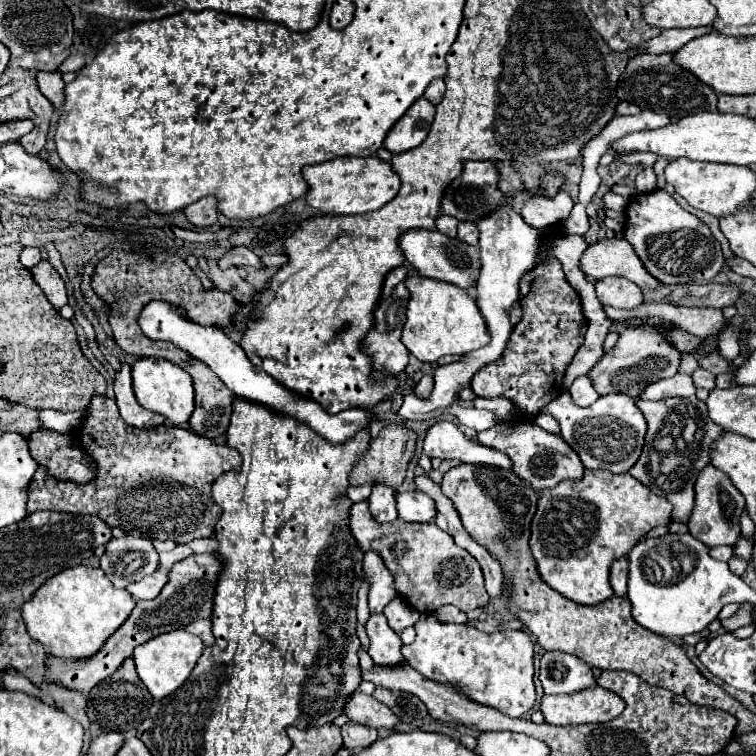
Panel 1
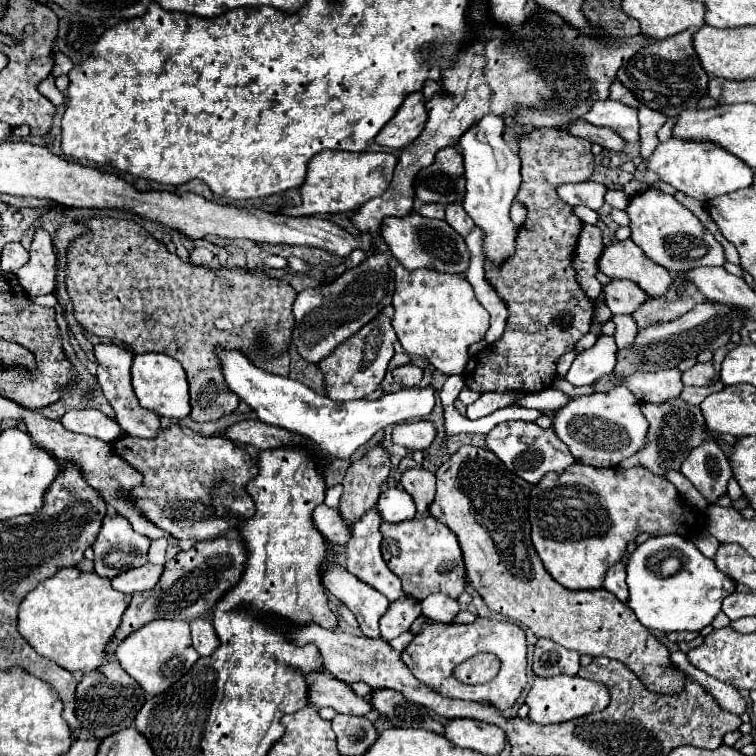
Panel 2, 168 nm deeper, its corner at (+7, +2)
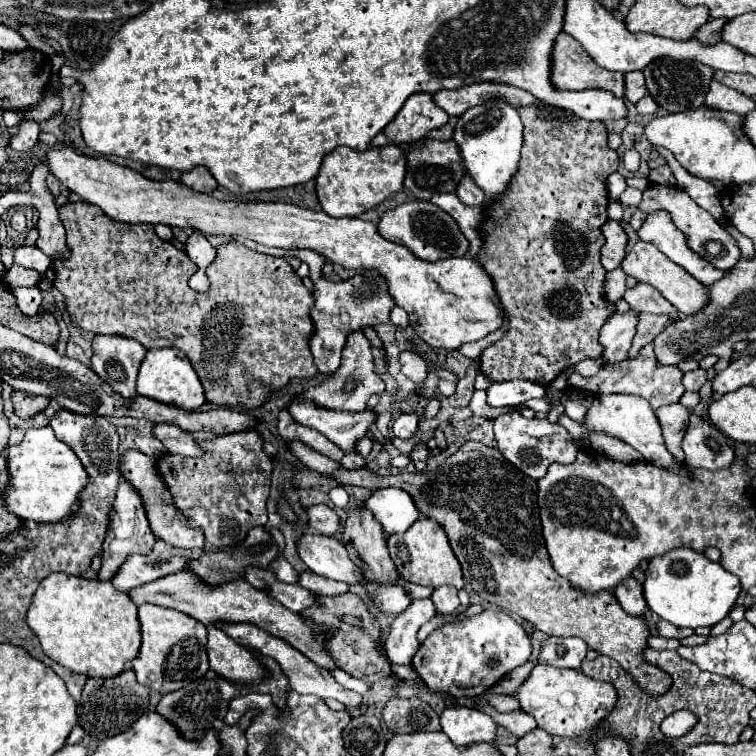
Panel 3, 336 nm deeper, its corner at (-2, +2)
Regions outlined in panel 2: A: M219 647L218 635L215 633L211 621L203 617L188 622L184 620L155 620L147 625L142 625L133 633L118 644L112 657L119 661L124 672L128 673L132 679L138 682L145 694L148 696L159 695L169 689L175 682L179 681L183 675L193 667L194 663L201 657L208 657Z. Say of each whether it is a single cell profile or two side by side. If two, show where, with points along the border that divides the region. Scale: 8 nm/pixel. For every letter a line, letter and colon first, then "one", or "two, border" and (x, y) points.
A: two, border (189, 622), (192, 646), (201, 656)

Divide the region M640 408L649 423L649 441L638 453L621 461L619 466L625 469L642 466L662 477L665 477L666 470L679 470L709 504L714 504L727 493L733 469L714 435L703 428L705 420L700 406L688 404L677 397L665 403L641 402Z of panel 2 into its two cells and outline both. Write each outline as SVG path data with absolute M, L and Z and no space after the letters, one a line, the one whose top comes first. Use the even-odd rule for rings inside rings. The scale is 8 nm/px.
M680 397L669 399L665 403L641 402L640 408L649 423L649 441L638 453L621 461L619 466L625 469L642 466L655 475L665 477L666 470L680 469L691 449L702 445L704 441L715 439L712 433L703 428L705 420L700 406L688 404Z
M714 439L697 445L690 450L679 469L709 504L714 504L727 493L729 479L733 475L729 458L718 444Z

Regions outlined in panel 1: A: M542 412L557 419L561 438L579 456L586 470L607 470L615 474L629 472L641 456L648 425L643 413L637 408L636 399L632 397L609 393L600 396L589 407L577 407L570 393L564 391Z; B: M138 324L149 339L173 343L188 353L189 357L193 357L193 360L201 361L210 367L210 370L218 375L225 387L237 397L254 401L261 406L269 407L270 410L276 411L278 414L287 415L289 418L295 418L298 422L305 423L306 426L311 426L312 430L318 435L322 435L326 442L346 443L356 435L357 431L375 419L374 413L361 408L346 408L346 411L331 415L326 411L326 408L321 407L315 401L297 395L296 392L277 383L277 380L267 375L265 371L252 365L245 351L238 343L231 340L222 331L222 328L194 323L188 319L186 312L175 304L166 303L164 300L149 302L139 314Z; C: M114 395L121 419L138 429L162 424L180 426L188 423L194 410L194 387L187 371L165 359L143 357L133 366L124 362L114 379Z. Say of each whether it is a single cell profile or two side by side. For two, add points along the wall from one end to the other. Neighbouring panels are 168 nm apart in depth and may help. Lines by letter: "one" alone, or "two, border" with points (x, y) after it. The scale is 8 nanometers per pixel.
A: one
B: one
C: two, border (131, 366), (131, 387), (134, 397), (145, 409), (161, 414), (167, 422)

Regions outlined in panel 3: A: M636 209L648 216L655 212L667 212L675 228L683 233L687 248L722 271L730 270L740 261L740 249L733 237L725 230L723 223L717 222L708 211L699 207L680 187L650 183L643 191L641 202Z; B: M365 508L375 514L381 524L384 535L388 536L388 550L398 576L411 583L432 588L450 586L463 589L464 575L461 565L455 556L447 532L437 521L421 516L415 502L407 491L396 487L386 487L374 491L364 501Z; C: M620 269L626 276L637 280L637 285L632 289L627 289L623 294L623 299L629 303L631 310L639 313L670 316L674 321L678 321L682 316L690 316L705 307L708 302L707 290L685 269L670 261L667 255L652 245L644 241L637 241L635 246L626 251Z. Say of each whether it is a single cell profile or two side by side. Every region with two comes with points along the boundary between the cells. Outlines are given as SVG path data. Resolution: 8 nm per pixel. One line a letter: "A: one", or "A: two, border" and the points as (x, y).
A: one
B: two, border (421, 516), (404, 531), (394, 532), (388, 536)
C: two, border (638, 282), (648, 282), (681, 316)

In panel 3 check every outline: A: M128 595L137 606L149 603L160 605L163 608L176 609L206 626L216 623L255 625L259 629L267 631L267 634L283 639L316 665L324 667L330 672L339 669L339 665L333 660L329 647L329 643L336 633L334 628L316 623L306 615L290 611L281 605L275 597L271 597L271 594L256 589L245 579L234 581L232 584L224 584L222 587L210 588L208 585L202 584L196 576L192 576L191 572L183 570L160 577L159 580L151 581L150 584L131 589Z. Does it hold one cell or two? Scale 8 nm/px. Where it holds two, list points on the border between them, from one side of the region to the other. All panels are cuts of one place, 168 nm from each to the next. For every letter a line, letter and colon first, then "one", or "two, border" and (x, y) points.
A: one

